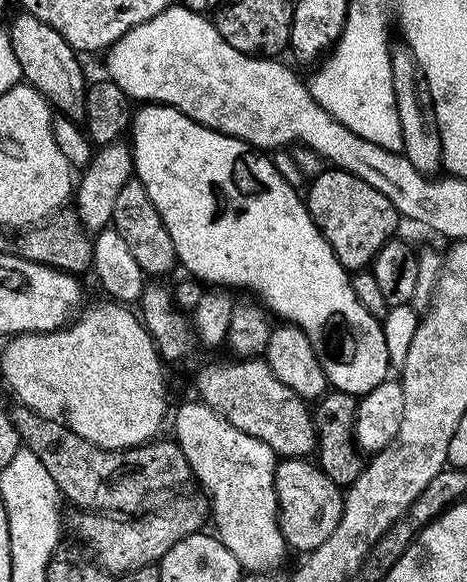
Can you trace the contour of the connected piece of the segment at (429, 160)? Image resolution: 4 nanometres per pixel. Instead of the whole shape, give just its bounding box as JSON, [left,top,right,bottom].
[389,44,443,175]

